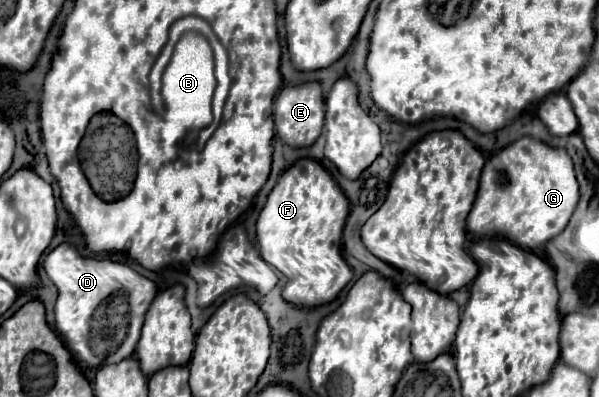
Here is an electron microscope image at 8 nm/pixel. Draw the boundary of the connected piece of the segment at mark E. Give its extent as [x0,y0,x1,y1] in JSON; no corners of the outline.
[274,82,324,148]

